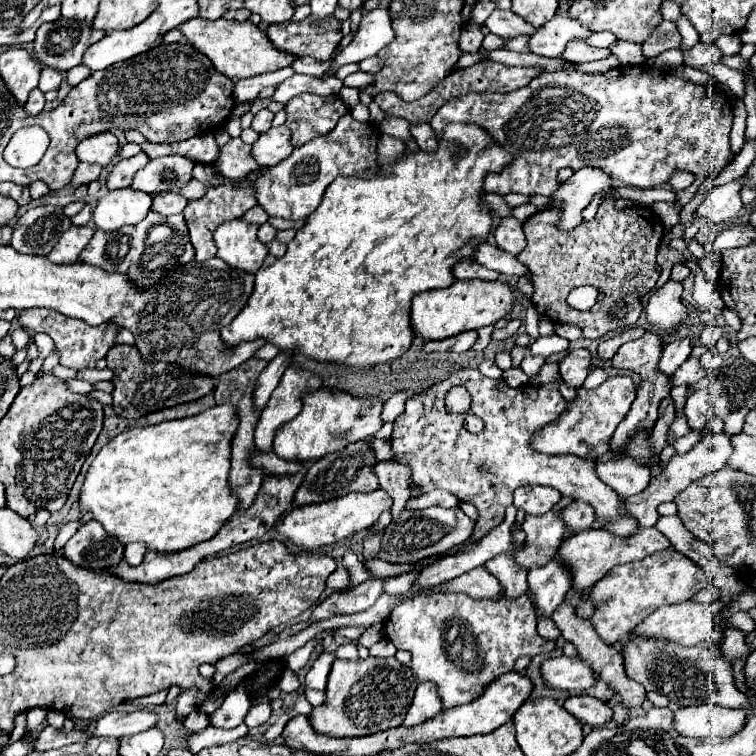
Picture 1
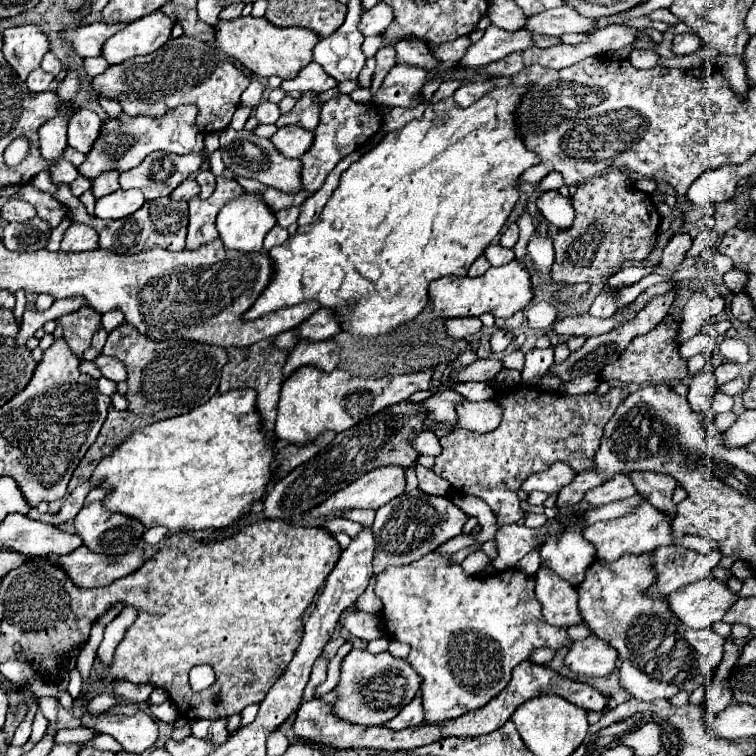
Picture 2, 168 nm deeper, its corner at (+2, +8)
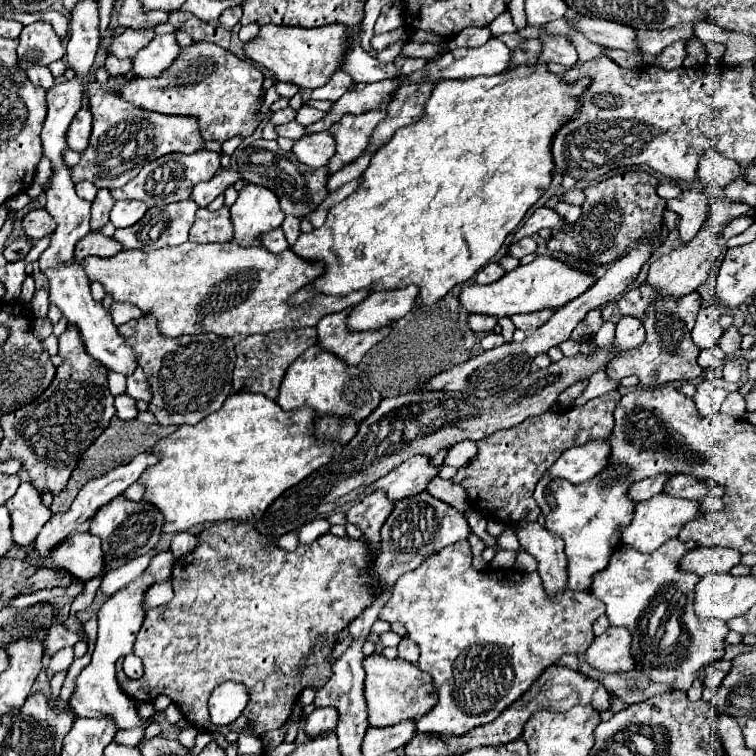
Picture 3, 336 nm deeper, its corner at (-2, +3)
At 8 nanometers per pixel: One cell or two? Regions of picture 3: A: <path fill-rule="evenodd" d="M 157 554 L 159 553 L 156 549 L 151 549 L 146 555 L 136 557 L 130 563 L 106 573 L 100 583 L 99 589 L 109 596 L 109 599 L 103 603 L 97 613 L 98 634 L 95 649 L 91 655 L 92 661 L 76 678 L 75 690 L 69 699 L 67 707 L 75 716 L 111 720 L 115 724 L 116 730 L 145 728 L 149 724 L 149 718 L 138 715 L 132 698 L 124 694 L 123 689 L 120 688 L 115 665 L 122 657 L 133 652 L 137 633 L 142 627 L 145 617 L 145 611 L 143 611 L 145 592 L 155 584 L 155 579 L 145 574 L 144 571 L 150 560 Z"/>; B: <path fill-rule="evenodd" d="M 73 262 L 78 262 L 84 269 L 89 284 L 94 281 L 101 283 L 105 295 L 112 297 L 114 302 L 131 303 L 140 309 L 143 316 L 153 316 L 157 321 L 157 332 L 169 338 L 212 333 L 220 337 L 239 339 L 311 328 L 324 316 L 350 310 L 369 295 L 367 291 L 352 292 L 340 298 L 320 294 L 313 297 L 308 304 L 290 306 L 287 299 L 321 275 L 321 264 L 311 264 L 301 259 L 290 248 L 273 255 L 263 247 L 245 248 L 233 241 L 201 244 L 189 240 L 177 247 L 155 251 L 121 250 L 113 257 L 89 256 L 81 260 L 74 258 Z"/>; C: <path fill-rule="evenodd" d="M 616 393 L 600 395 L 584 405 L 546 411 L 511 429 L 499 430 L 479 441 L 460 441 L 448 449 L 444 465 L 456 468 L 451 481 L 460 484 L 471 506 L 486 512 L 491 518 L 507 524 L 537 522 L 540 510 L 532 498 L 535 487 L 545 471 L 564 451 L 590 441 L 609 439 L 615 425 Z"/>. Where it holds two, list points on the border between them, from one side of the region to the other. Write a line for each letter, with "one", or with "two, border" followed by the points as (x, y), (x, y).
A: two, border (144, 573), (116, 590), (109, 597)
B: one
C: two, border (475, 442), (476, 452), (474, 456), (456, 469)

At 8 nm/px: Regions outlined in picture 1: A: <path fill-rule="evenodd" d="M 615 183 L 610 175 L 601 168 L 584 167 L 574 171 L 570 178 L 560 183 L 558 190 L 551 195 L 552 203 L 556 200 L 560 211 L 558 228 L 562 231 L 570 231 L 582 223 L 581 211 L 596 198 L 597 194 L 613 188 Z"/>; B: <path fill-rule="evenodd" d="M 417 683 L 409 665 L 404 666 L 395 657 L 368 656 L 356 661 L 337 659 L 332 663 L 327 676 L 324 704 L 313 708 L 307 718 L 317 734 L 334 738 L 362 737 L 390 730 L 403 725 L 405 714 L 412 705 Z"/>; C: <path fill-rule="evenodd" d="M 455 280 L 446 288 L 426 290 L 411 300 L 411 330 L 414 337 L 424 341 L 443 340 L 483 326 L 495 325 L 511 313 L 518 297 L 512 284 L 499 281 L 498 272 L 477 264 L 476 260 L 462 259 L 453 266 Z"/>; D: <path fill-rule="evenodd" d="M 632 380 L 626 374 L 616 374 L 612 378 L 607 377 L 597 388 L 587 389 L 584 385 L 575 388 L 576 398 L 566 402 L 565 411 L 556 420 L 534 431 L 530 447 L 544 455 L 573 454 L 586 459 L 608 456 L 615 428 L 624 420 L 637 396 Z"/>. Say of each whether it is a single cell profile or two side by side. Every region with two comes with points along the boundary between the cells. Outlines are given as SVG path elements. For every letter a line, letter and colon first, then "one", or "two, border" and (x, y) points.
A: one
B: one
C: two, border (455, 279), (479, 278), (498, 281)
D: one

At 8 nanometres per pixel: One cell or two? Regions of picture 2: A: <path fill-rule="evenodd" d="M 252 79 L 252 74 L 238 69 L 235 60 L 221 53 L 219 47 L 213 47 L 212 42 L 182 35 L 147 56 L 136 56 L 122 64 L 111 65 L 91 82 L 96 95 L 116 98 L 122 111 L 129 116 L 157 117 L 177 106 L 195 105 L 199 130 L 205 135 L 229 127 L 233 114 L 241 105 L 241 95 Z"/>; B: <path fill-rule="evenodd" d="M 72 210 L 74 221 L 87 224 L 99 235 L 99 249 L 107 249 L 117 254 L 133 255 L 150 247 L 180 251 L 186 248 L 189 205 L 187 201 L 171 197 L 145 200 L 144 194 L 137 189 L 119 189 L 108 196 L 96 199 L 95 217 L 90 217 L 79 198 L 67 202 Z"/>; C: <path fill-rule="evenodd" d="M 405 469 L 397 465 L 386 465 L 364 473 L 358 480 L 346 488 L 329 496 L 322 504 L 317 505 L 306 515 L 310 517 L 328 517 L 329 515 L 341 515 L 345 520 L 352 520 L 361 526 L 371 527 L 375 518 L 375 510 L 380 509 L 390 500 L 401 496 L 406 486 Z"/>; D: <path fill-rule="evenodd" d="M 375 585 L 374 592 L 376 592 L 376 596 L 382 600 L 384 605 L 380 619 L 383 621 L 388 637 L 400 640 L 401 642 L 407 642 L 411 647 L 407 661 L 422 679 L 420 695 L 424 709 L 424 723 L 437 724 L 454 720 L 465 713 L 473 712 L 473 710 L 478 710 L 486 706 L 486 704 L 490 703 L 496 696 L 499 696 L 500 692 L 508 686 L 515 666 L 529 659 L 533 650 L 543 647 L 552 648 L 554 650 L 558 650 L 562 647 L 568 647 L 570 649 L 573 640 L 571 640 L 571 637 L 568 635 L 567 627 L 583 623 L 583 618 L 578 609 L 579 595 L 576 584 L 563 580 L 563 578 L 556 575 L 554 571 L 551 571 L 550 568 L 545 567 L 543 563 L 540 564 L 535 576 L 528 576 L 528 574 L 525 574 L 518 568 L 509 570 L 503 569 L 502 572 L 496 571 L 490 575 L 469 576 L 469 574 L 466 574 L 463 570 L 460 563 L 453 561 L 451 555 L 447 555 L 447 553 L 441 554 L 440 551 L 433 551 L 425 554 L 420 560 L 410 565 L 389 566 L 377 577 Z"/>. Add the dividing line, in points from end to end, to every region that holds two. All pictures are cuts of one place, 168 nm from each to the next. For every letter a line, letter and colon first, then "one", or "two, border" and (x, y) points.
A: one
B: two, border (147, 201), (124, 217), (116, 219), (95, 217)
C: two, border (374, 510), (370, 508), (351, 508), (341, 515)
D: two, border (534, 576), (534, 595), (540, 605), (543, 617), (549, 623), (566, 627)

